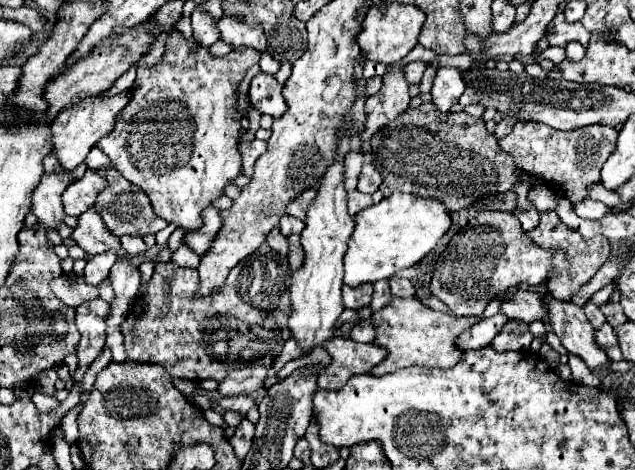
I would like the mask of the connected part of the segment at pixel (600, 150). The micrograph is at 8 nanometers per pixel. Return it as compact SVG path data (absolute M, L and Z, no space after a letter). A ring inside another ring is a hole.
M520 121L514 125L512 133L498 143L506 153L514 157L516 165L520 165L522 171L542 177L550 187L554 185L556 193L570 199L570 203L578 203L580 199L588 197L586 185L600 181L600 167L612 153L616 137L618 131L614 127L604 125L580 127L576 131L560 131L544 123Z

